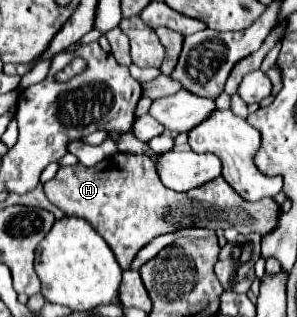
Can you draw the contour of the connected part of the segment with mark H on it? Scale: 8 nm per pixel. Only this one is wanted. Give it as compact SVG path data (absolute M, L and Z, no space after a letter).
M115 153L111 159L103 159L95 167L85 167L81 163L59 167L57 175L45 183L45 195L67 217L83 217L95 225L113 249L121 269L129 269L137 253L159 235L187 227L207 227L213 231L235 227L247 235L253 231L265 235L275 227L279 211L273 199L261 199L255 203L239 199L239 195L227 187L223 177L217 177L195 191L171 191L169 187L163 187L155 159L131 153Z

